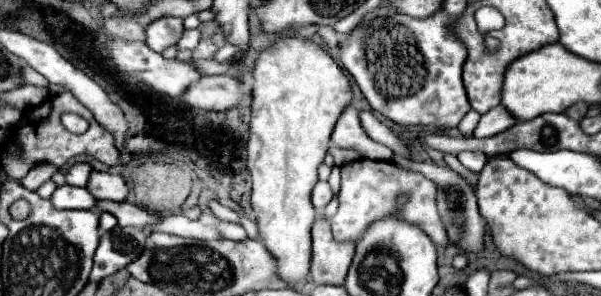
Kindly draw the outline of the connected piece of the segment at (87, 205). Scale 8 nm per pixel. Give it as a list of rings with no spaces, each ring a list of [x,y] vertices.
[[[58,187],[50,201],[56,209],[94,209],[94,197],[90,197],[86,187]]]

